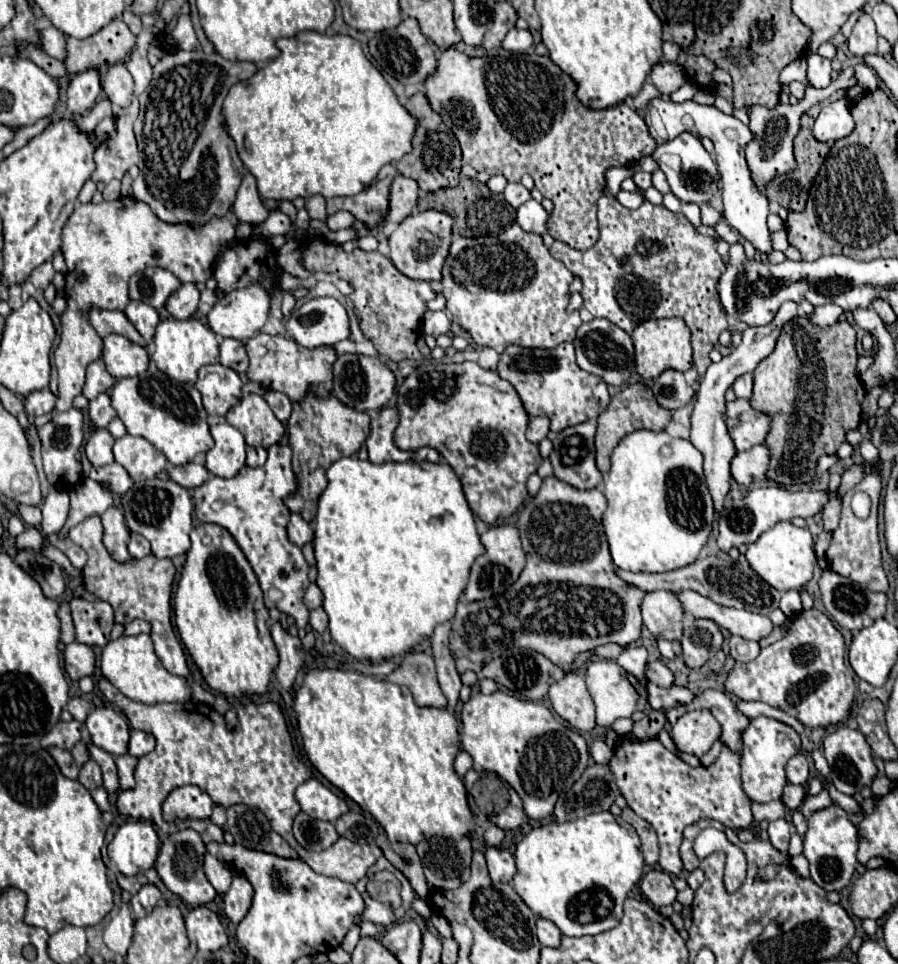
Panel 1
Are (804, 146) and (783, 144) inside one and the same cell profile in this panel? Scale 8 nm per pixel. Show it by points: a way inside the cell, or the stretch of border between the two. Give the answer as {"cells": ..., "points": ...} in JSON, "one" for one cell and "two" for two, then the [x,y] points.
{"cells":"two","points":[[764,191],[764,187],[773,178],[785,175],[787,172],[795,169],[794,139],[799,133],[800,119],[803,114]]}

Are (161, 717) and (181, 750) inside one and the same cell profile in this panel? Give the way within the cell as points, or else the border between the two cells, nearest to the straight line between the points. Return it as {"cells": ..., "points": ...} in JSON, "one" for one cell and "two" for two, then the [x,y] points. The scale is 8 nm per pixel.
{"cells":"one","points":[[166,744]]}

